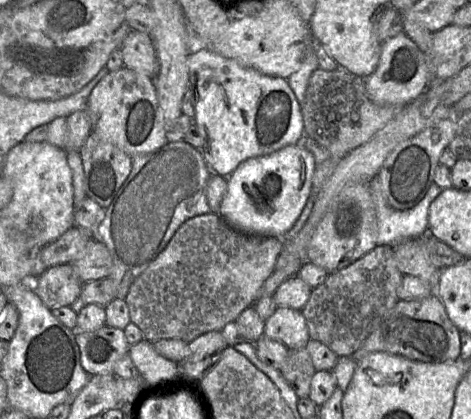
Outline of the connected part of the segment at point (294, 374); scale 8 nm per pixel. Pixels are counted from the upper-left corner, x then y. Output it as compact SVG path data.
M306 347L289 349L279 371L298 398L309 398L310 383L316 370Z

